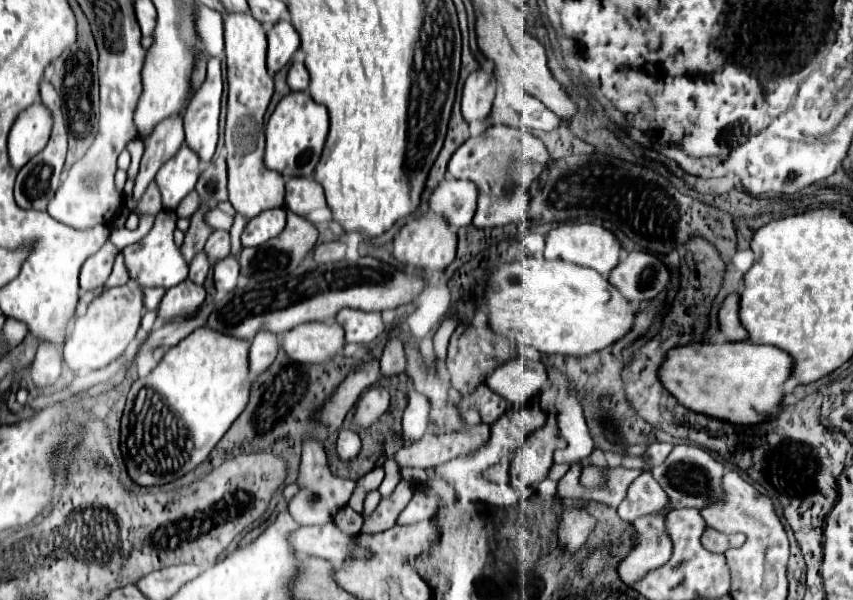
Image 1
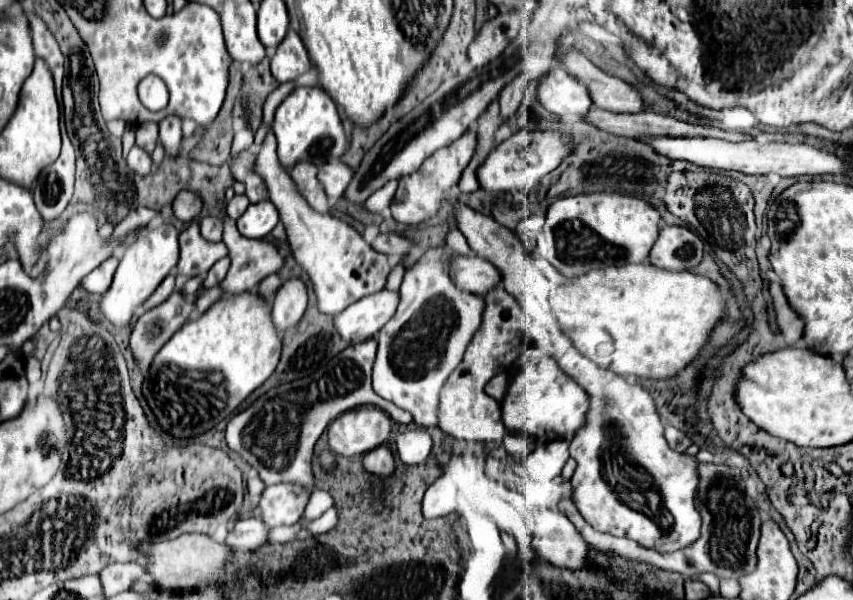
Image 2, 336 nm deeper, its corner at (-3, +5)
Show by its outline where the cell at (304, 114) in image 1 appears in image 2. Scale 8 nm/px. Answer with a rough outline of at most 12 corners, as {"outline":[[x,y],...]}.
{"outline":[[302,86],[278,106],[278,158],[322,166],[344,154],[332,98]]}

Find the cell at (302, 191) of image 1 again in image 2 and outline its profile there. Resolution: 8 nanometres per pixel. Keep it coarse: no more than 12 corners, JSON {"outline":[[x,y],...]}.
{"outline":[[330,162],[318,170],[318,182],[330,200],[346,192],[354,172]]}

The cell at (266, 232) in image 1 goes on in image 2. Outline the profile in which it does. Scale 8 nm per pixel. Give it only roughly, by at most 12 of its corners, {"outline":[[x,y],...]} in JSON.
{"outline":[[270,200],[250,204],[238,218],[246,238],[266,238],[278,222]]}

